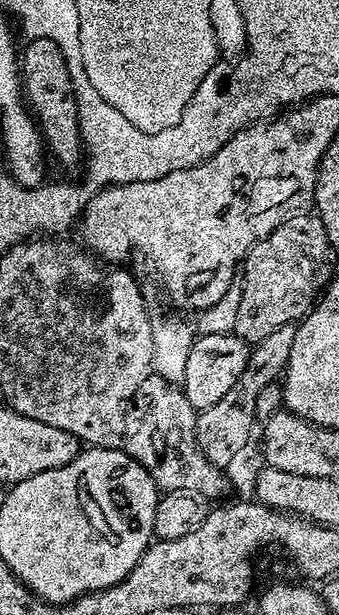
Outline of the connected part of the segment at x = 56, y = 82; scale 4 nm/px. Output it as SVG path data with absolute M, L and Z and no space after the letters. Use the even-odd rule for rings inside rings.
M32 38L28 43L31 44L21 51L21 71L25 76L25 93L41 124L46 146L55 147L59 155L75 155L84 144L79 116L80 96L75 95L71 67L67 64L68 52L58 39Z

